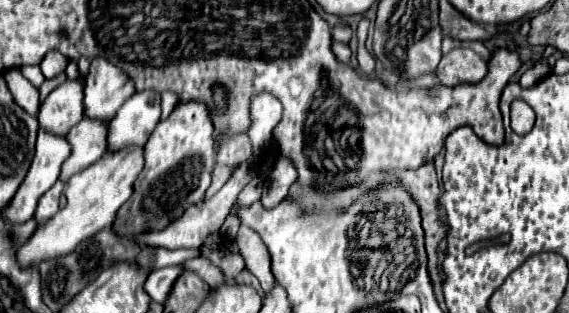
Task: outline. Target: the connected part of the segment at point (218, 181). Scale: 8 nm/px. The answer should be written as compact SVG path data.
M238 134L238 136L224 136L220 138L220 146L218 146L218 162L214 166L212 172L212 184L206 190L204 200L212 198L230 178L232 170L246 162L252 156L252 144L250 138L246 134Z

